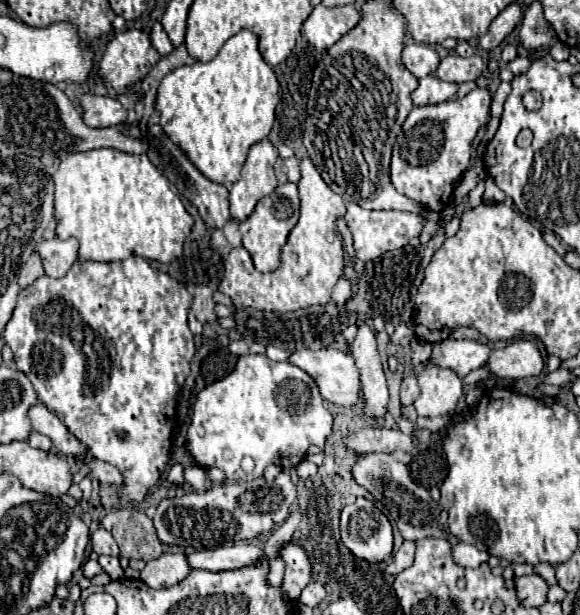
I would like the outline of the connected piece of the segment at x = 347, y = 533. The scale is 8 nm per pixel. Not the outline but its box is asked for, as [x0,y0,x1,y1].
[340,497,392,563]

